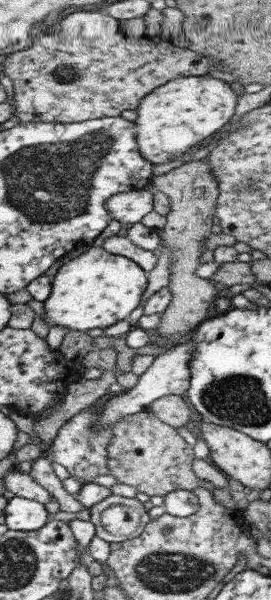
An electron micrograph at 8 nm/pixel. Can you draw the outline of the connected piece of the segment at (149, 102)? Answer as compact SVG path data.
M210 75L170 79L146 94L136 109L138 152L153 166L172 162L218 131L234 114L236 101L228 83Z

